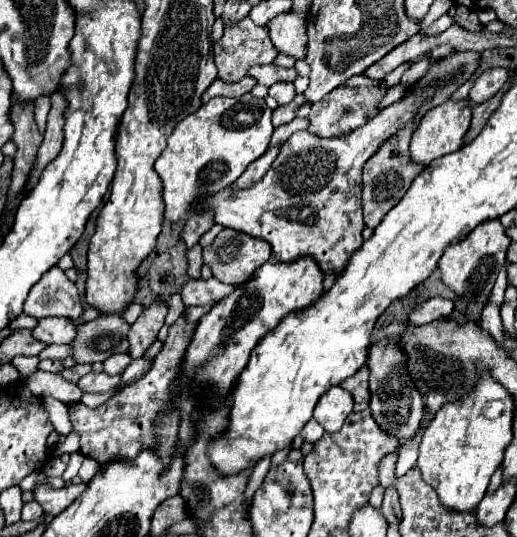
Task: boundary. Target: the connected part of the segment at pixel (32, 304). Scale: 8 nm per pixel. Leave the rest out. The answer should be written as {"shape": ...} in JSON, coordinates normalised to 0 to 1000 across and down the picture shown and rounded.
{"shape":[[[116,497],[93,501],[58,538],[58,549],[46,564],[46,583],[70,594],[104,588],[151,594],[159,579],[162,572],[151,538],[139,523],[132,523]]]}

